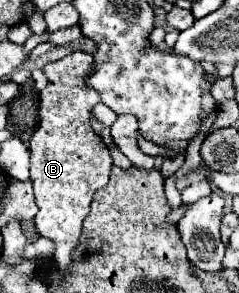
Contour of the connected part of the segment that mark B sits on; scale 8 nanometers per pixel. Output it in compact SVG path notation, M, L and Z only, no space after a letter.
M75 51L41 69L49 83L39 93L39 125L29 139L31 181L39 207L33 221L37 233L55 243L53 259L61 271L67 271L71 265L71 251L81 237L83 219L89 215L93 193L107 185L113 165L109 149L101 145L101 137L93 133L89 121L91 109L99 103L97 93L85 85L91 63L91 55Z

